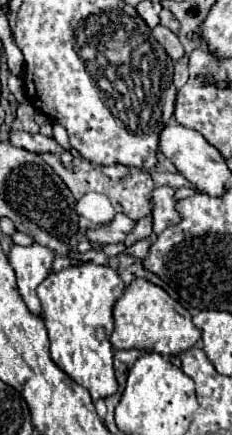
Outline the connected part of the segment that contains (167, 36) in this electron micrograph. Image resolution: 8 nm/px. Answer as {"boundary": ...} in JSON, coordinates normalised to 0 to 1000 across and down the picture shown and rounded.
{"boundary":[[[677,57],[668,67],[659,67],[659,80],[668,80],[668,90],[711,108],[711,117],[720,117],[720,126],[737,131],[737,136],[780,136],[789,126],[797,126],[797,117],[789,117],[789,103],[780,103],[780,94],[763,90],[763,80],[754,76],[737,76],[728,67],[711,67],[703,57]]]}

